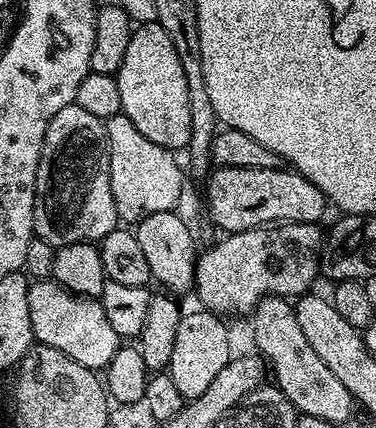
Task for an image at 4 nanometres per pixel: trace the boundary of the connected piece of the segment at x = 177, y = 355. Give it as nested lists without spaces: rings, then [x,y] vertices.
[[[198,308],[182,313],[179,332],[175,336],[175,348],[171,351],[171,360],[167,373],[175,380],[175,388],[186,400],[203,396],[203,391],[215,381],[224,366],[229,362],[229,330],[225,327],[226,319],[206,308]]]

